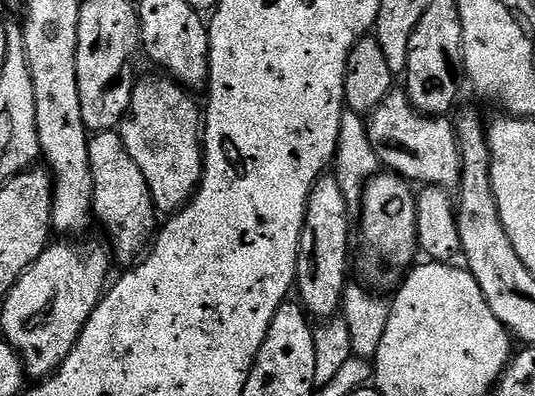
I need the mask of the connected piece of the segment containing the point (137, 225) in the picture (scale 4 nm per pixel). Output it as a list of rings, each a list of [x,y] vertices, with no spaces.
[[[117,130],[99,131],[91,134],[89,140],[88,161],[94,186],[94,215],[97,222],[98,219],[102,222],[102,227],[110,238],[108,247],[113,258],[117,262],[119,259],[120,262],[126,263],[122,265],[133,264],[143,248],[151,242],[156,231],[156,208],[154,198],[150,196],[148,181],[144,181],[140,165],[136,165],[136,161],[128,157],[128,149],[124,149],[124,141],[118,136]]]

